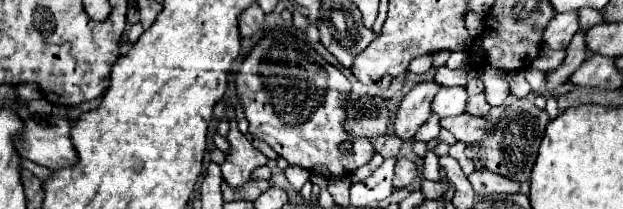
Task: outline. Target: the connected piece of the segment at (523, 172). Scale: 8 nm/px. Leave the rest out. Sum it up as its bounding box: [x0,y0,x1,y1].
[476,99,550,183]

